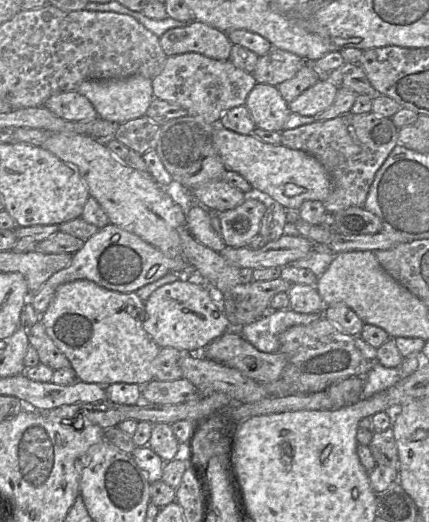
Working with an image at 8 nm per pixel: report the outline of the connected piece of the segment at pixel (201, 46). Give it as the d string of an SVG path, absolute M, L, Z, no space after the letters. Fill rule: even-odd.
M195 20L184 27L167 30L159 41L167 57L195 52L216 60L229 60L233 45L225 32Z

